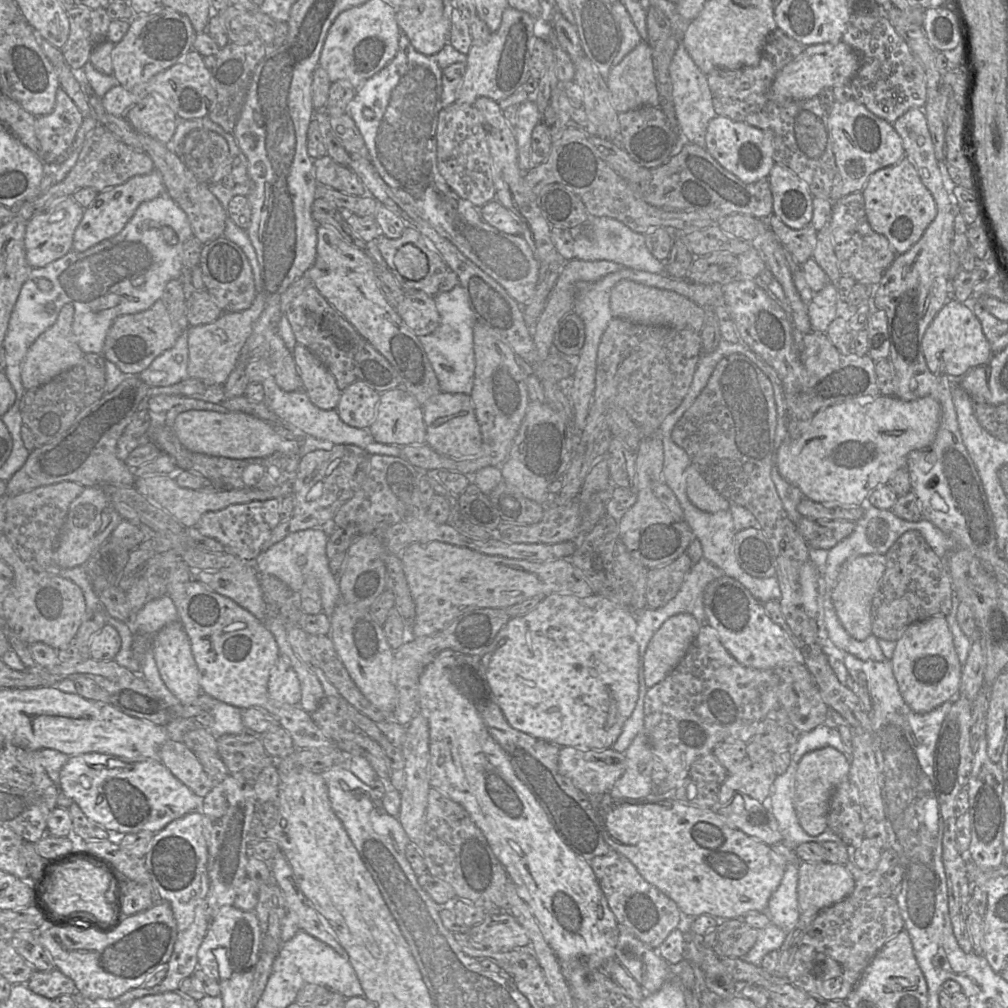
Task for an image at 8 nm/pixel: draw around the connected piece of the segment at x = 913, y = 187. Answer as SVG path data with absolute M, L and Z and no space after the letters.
M905 156L898 163L873 173L861 193L870 227L889 241L896 254L908 251L936 216L936 204L931 193Z

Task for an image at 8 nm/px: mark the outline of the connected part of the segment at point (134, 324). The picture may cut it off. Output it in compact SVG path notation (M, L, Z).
M159 299L147 310L122 315L114 320L104 342L103 356L126 375L139 375L155 358L172 348L181 333L163 300Z

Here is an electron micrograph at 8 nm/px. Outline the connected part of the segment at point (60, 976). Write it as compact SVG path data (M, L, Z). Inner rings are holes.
M57 968L35 970L26 985L34 993L54 1000L64 994L75 996L78 993L74 981Z

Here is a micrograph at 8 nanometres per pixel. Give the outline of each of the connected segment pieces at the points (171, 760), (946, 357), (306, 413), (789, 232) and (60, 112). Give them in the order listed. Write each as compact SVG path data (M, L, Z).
M168 739L160 748L160 761L201 799L214 787L195 753L183 742Z
M950 298L928 326L922 349L929 370L935 375L959 379L971 368L986 364L993 356L980 320L965 303Z
M269 370L266 372L263 381L264 402L281 420L290 424L294 428L304 432L319 440L328 441L333 444L356 445L365 450L370 455L401 456L401 447L397 445L382 444L376 442L367 429L359 429L344 423L336 409L323 410L316 407L309 399L303 389L286 392L276 383L273 374Z
M772 214L767 219L767 225L799 265L812 257L817 231L810 223L798 230L791 229Z
M60 87L52 112L37 116L35 133L41 145L40 159L53 169L71 148L84 115Z

